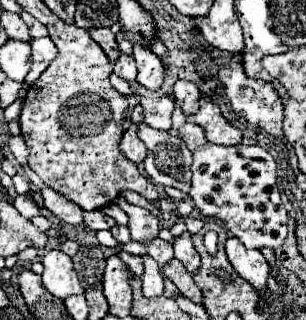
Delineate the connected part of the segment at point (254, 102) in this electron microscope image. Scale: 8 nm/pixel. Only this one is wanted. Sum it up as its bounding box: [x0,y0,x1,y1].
[220,56,282,138]

